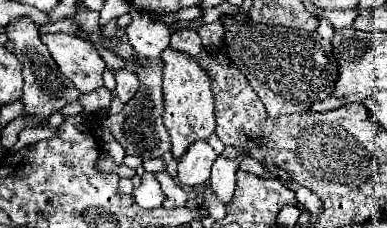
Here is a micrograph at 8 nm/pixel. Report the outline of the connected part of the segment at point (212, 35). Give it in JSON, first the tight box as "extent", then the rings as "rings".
{"extent":[196,22,224,50],"rings":[[[214,22],[214,24],[202,24],[202,26],[196,28],[196,32],[198,32],[198,36],[202,38],[204,48],[208,48],[208,50],[220,48],[222,38],[224,38],[224,30],[222,30],[222,24],[220,24],[220,22]]]}

